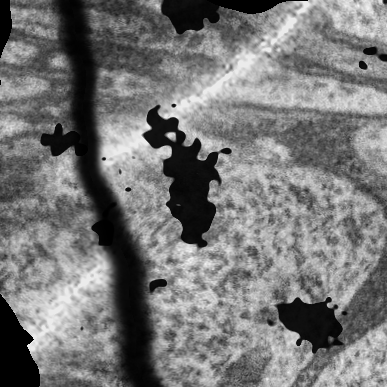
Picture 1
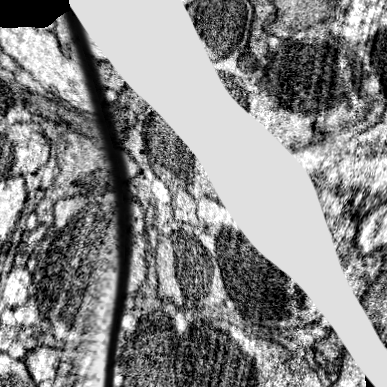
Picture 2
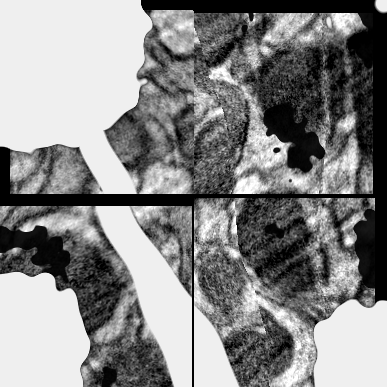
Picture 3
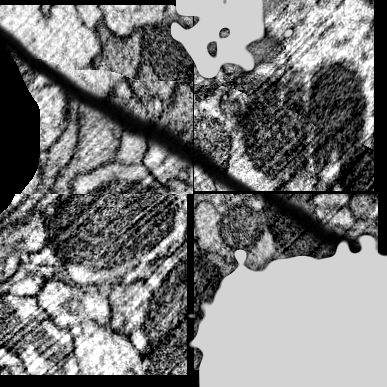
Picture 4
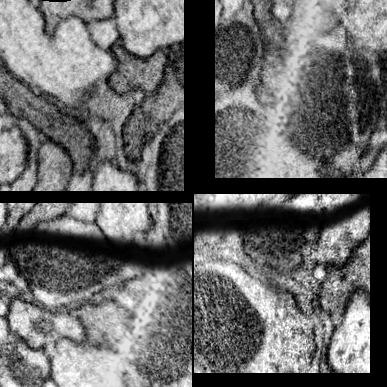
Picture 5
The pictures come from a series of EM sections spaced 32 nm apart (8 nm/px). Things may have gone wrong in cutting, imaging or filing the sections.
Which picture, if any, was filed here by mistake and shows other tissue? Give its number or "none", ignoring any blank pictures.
1

